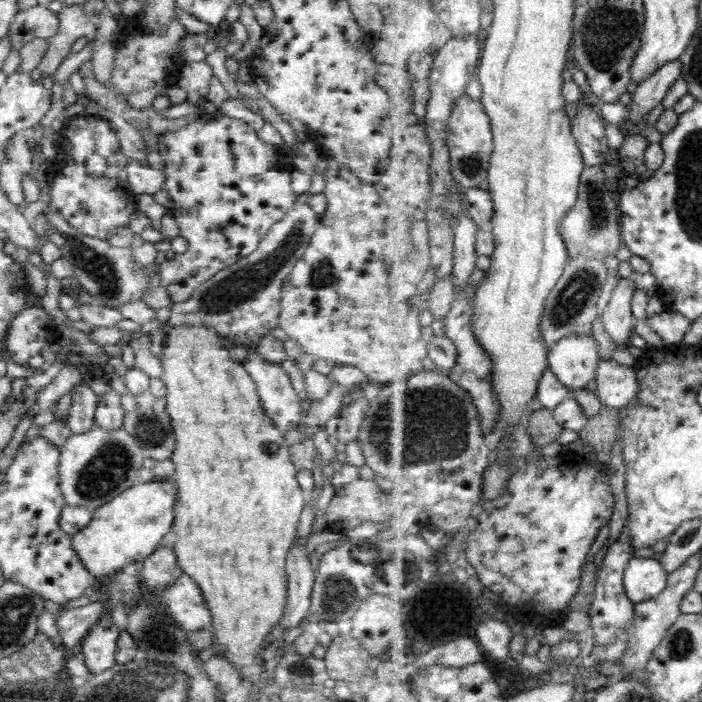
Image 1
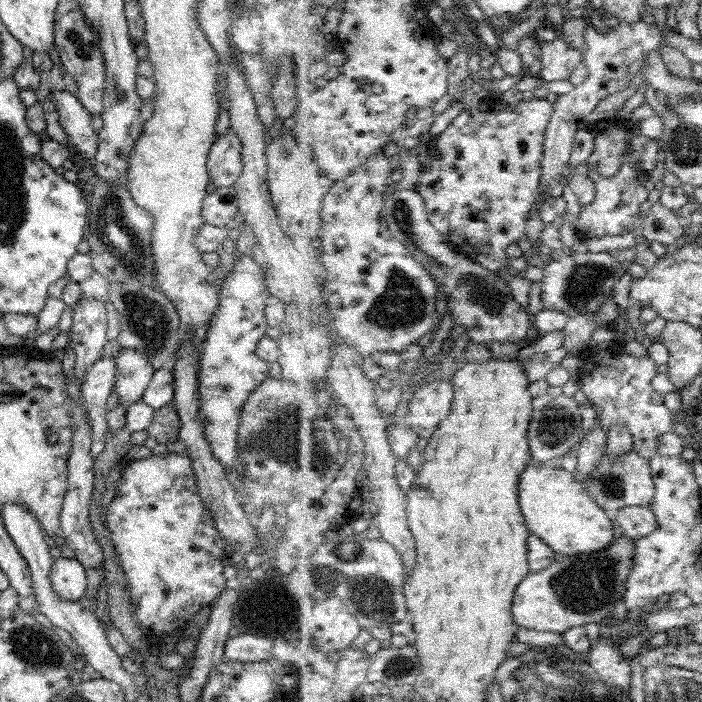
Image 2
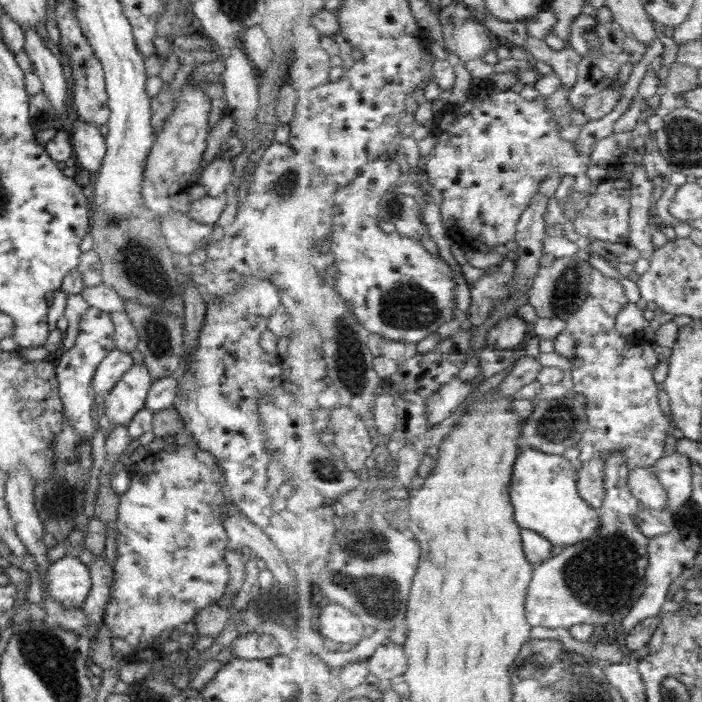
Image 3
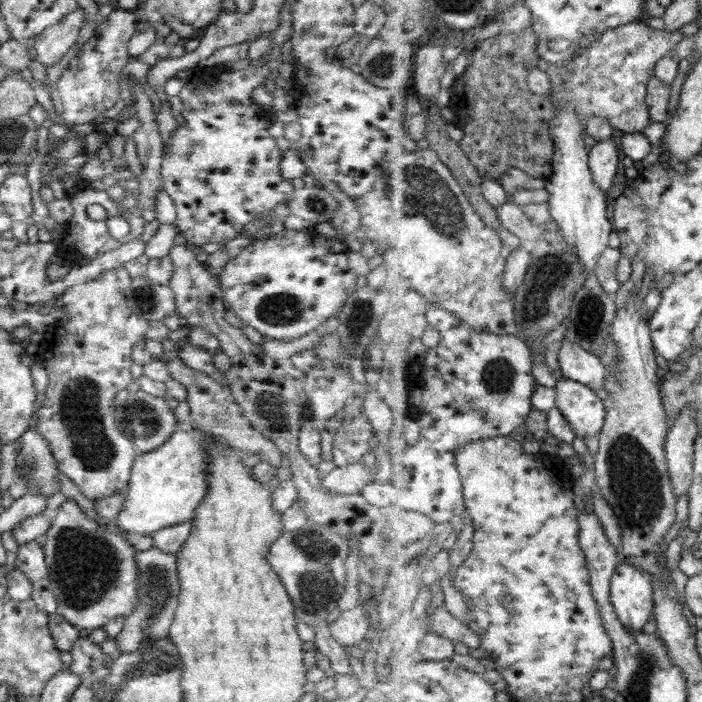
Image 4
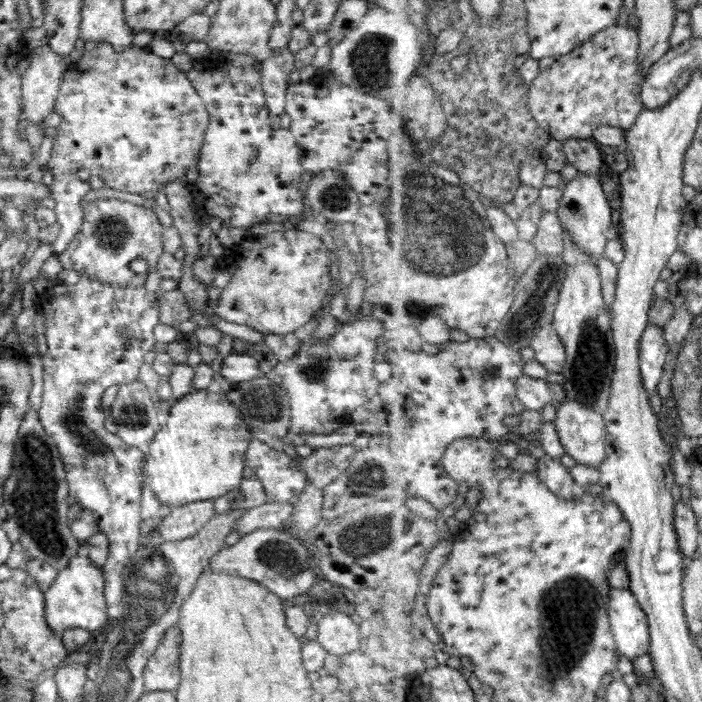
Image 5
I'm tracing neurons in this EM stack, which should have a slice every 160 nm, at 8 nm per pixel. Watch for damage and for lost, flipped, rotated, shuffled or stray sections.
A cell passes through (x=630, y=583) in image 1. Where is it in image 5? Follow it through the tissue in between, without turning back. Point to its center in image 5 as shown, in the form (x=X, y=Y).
(x=629, y=624)

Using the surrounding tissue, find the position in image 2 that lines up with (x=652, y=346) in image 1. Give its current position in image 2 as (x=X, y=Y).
(x=49, y=346)

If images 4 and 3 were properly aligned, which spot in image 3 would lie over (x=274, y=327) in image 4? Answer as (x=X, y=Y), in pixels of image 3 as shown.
(x=427, y=327)

